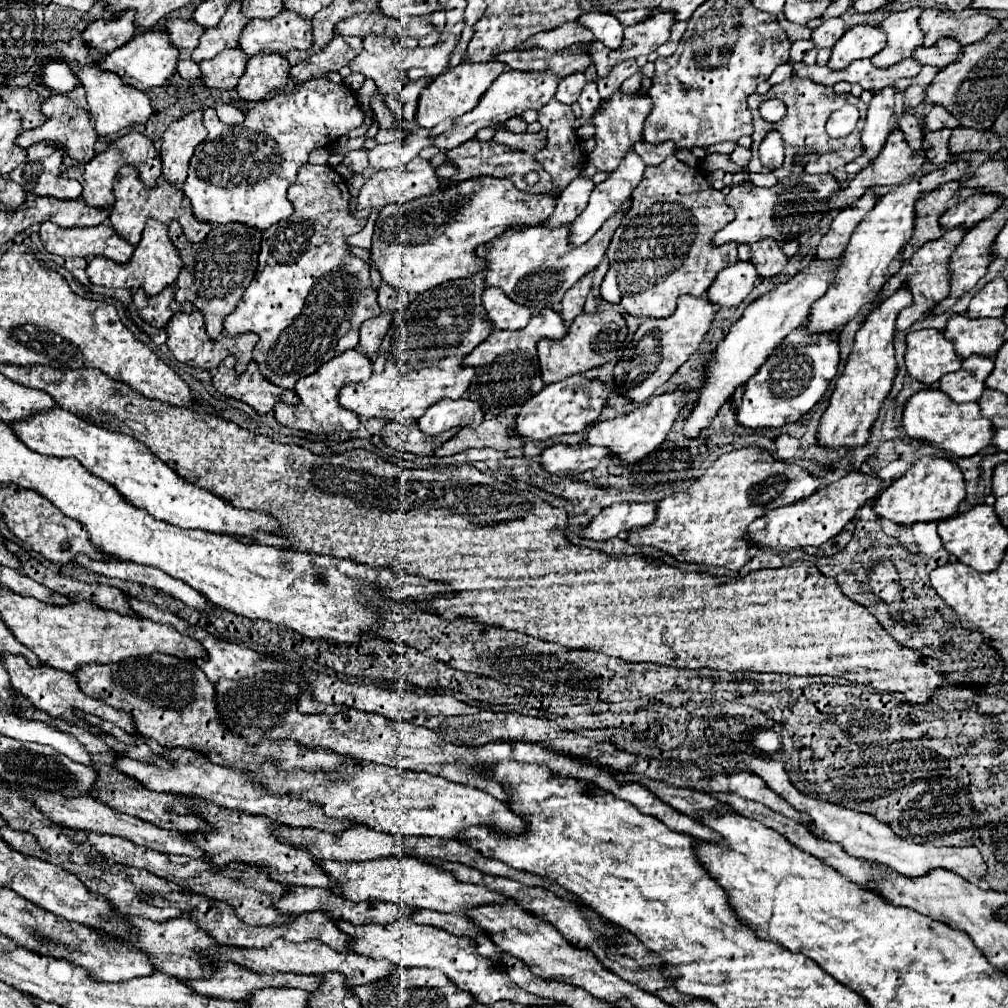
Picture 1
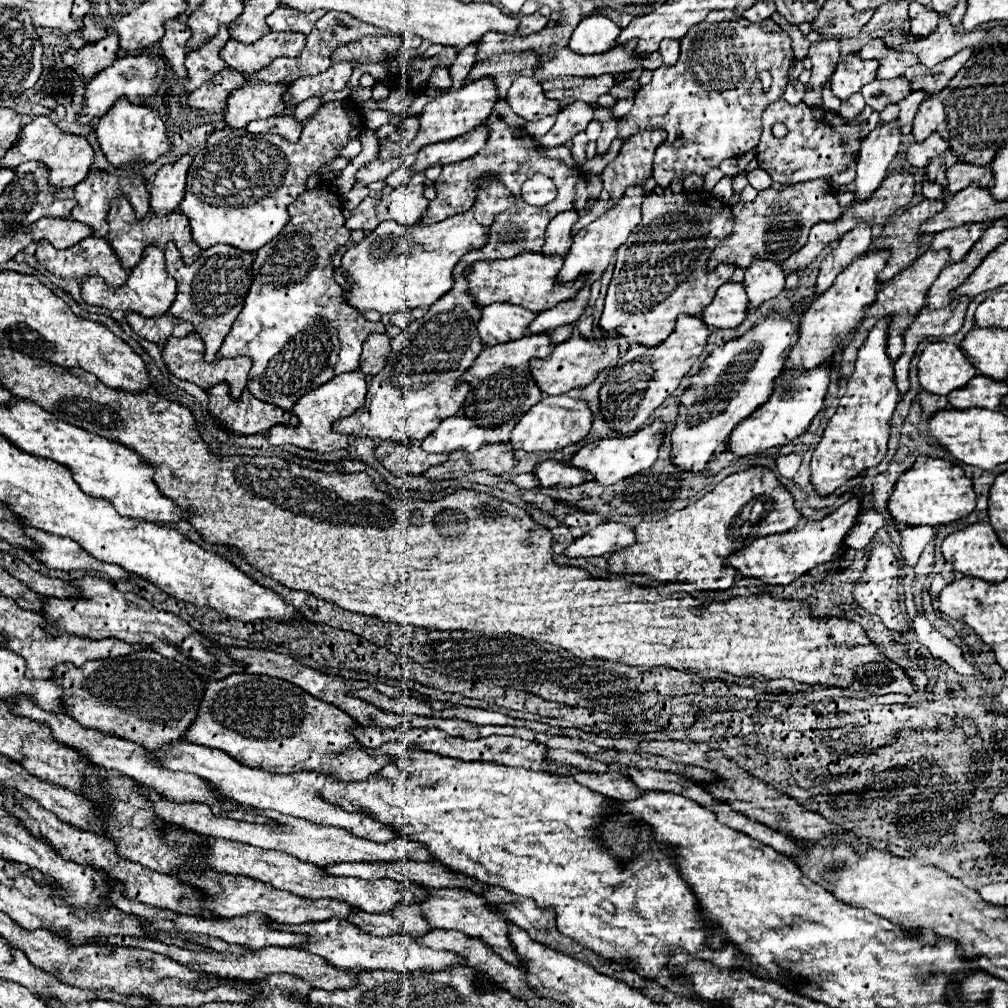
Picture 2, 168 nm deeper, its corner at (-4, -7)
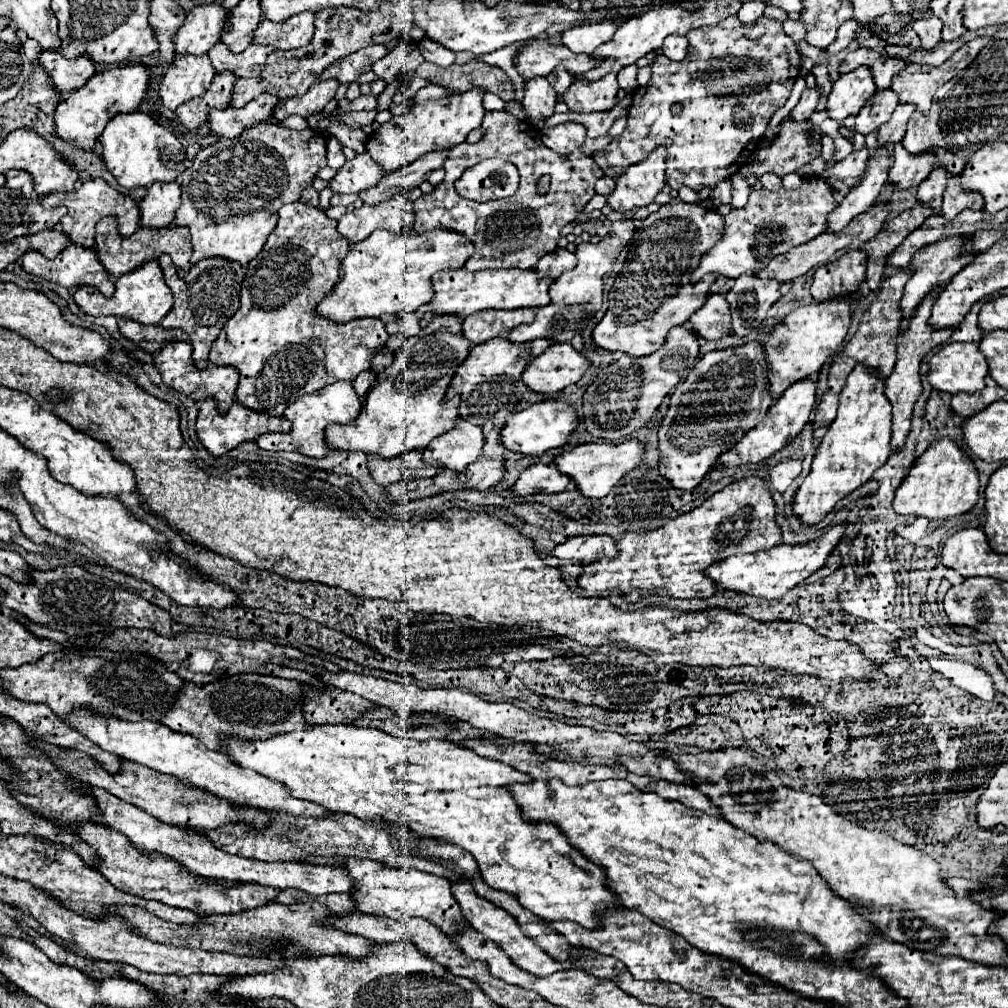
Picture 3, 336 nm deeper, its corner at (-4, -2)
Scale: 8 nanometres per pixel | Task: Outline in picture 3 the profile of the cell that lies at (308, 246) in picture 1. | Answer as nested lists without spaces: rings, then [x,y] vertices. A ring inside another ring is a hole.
[[[290,203],[290,205],[282,205],[280,211],[278,211],[280,219],[278,219],[278,225],[276,229],[272,231],[272,235],[268,237],[266,241],[266,247],[258,253],[256,259],[252,259],[248,265],[244,265],[244,281],[242,281],[242,289],[240,289],[240,309],[236,311],[234,317],[230,317],[222,329],[222,333],[218,335],[218,339],[214,341],[212,349],[210,349],[210,363],[212,365],[232,365],[234,369],[238,369],[240,373],[240,381],[238,381],[238,389],[236,389],[236,401],[252,411],[258,411],[258,413],[266,413],[266,415],[272,415],[272,417],[280,417],[284,413],[284,409],[288,405],[292,405],[298,397],[306,395],[306,393],[312,393],[312,391],[318,391],[320,387],[326,387],[334,381],[354,381],[358,377],[358,373],[362,371],[368,371],[370,369],[370,363],[372,363],[372,357],[378,349],[382,349],[388,341],[388,333],[384,329],[384,323],[380,319],[356,319],[354,323],[346,323],[346,325],[332,325],[332,323],[326,323],[326,319],[318,317],[314,307],[324,299],[324,295],[334,287],[334,283],[338,283],[338,271],[340,271],[340,263],[342,259],[348,255],[350,251],[350,243],[346,237],[338,235],[338,229],[336,229],[336,221],[328,219],[324,211],[316,209],[316,207],[308,207],[304,203]]]

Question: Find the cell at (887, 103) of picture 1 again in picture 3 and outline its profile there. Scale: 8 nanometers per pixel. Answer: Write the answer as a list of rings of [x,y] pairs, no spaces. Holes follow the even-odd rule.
[[[880,147],[876,151],[876,157],[868,161],[868,167],[860,179],[860,185],[850,189],[844,201],[838,203],[834,211],[830,211],[830,215],[826,215],[828,231],[840,233],[846,227],[846,223],[850,223],[856,215],[866,213],[876,203],[882,187],[888,181],[888,169],[890,169],[888,149]]]

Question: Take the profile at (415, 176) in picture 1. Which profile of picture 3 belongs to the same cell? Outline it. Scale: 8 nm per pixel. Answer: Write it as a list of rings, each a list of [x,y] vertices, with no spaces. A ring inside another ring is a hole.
[[[396,195],[378,207],[350,209],[340,221],[338,231],[352,243],[364,241],[372,231],[386,229],[398,235],[408,235],[414,225],[414,209],[406,195]]]

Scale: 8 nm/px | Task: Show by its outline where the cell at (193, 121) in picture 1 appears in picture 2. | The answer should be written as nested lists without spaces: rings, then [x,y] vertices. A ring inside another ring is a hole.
[[[182,154],[174,164],[164,164],[154,178],[154,184],[150,182],[148,192],[150,192],[150,206],[154,214],[164,216],[170,214],[172,210],[178,208],[184,196],[186,188],[186,172],[192,164],[194,156],[192,154]]]

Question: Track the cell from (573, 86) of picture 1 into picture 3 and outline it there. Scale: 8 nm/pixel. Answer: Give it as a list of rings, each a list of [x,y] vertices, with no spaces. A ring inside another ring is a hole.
[[[562,123],[542,129],[542,141],[548,149],[566,157],[574,153],[586,139],[586,129],[578,123]]]

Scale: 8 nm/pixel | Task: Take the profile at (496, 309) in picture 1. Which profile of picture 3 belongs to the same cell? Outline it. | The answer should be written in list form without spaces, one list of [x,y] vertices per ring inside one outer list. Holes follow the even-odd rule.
[[[510,309],[510,311],[480,311],[478,315],[468,315],[462,321],[462,335],[472,343],[480,345],[488,339],[502,337],[516,325],[532,323],[536,309]]]

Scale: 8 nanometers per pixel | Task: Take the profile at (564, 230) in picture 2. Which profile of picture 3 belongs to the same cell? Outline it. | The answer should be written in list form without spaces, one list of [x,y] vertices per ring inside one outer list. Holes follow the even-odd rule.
[[[558,249],[550,255],[544,255],[538,265],[536,265],[536,273],[540,279],[558,279],[562,275],[562,271],[570,271],[574,269],[574,265],[578,263],[576,255],[570,253],[568,249]]]

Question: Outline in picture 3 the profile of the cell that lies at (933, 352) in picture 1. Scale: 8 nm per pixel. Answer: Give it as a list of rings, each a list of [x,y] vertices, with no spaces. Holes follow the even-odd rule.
[[[950,343],[950,345],[944,345],[930,359],[928,381],[932,383],[934,389],[938,389],[942,393],[950,393],[950,395],[956,395],[960,391],[976,393],[976,391],[982,391],[982,387],[986,387],[986,383],[984,383],[986,375],[988,375],[988,363],[976,343]]]

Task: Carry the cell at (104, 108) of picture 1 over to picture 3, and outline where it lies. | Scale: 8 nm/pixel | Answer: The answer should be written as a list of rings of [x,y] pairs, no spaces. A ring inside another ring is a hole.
[[[134,111],[126,115],[116,115],[104,129],[102,137],[102,159],[108,171],[116,177],[118,185],[126,189],[150,187],[154,183],[172,183],[184,173],[186,149],[182,143],[156,121],[152,121],[146,113]]]

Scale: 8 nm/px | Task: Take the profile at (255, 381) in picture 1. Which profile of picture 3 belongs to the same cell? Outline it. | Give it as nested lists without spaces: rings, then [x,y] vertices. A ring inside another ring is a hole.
[[[204,399],[200,403],[200,409],[198,409],[198,419],[196,419],[196,435],[198,435],[198,441],[204,445],[204,449],[212,455],[212,457],[222,457],[226,455],[230,449],[238,447],[240,443],[244,441],[254,441],[258,439],[260,435],[264,433],[288,433],[290,431],[290,423],[282,417],[268,417],[268,415],[262,415],[262,413],[256,413],[256,411],[246,411],[246,407],[242,407],[238,401],[224,413],[220,415],[216,411],[216,403],[214,399]]]

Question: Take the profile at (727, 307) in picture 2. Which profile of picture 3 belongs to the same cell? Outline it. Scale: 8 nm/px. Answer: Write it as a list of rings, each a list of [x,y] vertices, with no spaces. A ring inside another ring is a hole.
[[[710,295],[704,307],[700,307],[688,319],[692,331],[702,339],[720,339],[730,335],[730,307],[724,295]]]

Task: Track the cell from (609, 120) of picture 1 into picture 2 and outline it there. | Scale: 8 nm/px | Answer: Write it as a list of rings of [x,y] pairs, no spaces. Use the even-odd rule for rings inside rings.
[[[658,128],[642,130],[622,140],[618,156],[602,172],[604,190],[612,200],[622,198],[622,192],[628,186],[644,184],[646,176],[652,174],[654,148],[662,144],[662,140],[666,140],[666,132]]]

